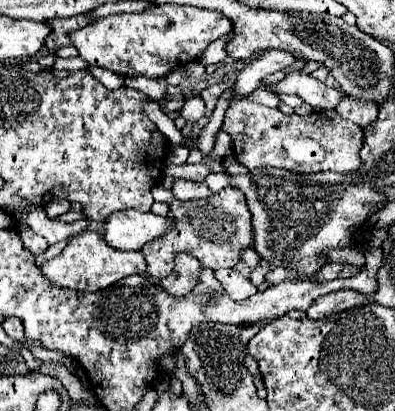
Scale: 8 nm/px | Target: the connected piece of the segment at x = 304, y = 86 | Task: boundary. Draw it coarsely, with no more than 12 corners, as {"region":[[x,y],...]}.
{"region":[[301,71],[271,91],[295,93],[315,111],[335,109],[343,93]]}

